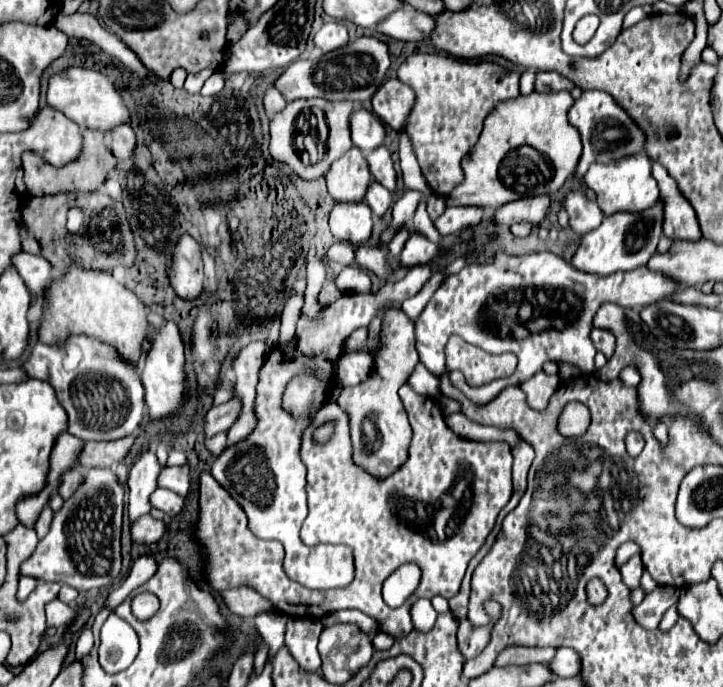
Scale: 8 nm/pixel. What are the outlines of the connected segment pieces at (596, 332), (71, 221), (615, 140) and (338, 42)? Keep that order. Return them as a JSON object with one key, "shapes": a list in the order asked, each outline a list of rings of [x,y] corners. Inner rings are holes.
{"shapes":[[[[593,328],[591,330],[591,340],[593,340],[595,348],[605,354],[605,358],[613,356],[613,352],[615,352],[615,336],[613,336],[613,332],[601,330],[601,328]]],[[[73,206],[73,208],[67,212],[67,230],[73,232],[73,234],[77,234],[77,232],[81,230],[81,226],[83,226],[83,220],[85,220],[83,210]]],[[[601,90],[583,92],[583,96],[579,100],[575,100],[573,108],[569,110],[569,122],[579,130],[581,140],[583,140],[583,154],[581,154],[579,166],[575,170],[577,180],[581,180],[585,176],[587,168],[595,160],[615,162],[615,160],[625,158],[627,154],[645,152],[645,142],[647,142],[645,132],[631,120],[631,116],[621,106],[617,106],[613,96],[607,92],[601,92]]],[[[329,22],[325,24],[317,34],[315,34],[315,46],[319,46],[323,52],[337,50],[349,42],[347,28],[339,22]]]]}

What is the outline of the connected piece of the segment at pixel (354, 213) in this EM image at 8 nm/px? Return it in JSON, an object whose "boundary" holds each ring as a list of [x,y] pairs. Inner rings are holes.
{"boundary":[[[351,202],[351,204],[337,204],[331,210],[331,232],[339,242],[349,244],[365,244],[371,236],[373,218],[371,210],[365,202]]]}

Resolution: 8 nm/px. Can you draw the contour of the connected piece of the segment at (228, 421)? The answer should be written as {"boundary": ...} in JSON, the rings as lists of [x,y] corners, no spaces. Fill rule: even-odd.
{"boundary":[[[235,396],[225,404],[213,406],[205,416],[205,434],[213,436],[217,432],[229,430],[229,426],[233,426],[233,422],[239,418],[239,412],[241,412],[241,400]]]}

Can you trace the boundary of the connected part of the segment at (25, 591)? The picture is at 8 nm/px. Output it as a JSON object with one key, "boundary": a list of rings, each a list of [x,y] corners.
{"boundary":[[[21,576],[21,580],[19,580],[19,590],[17,590],[17,598],[19,598],[19,600],[27,598],[27,596],[29,596],[29,592],[31,592],[37,584],[39,584],[39,580],[37,580],[37,578]]]}

